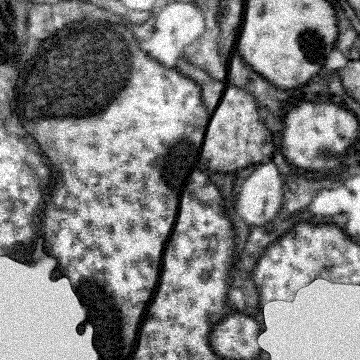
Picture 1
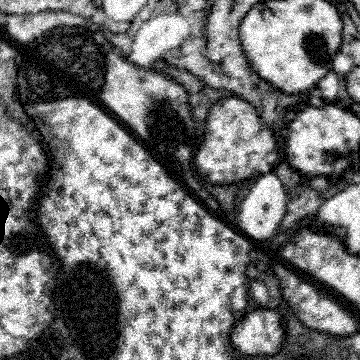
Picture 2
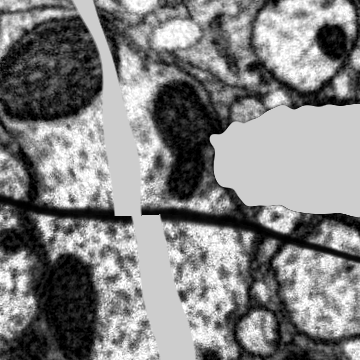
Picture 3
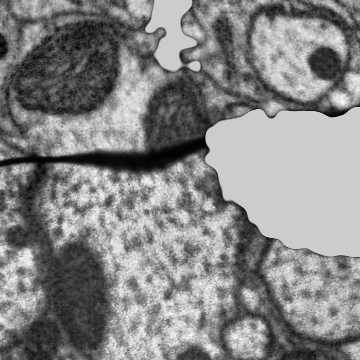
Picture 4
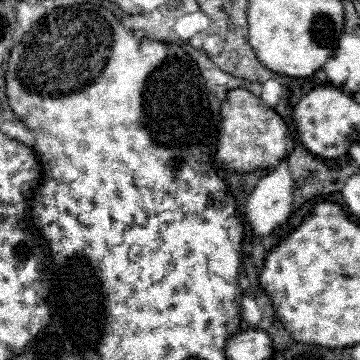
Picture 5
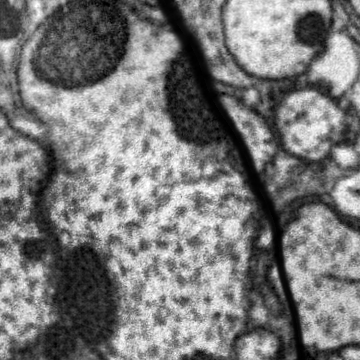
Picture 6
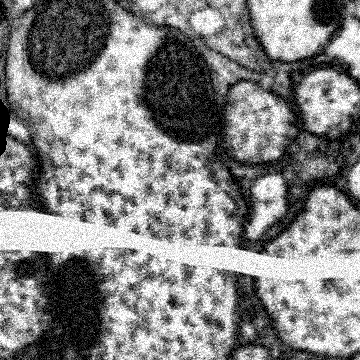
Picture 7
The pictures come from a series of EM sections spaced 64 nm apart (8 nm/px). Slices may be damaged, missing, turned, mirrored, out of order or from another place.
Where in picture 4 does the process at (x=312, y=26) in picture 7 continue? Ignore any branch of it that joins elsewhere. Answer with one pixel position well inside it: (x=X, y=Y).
(x=298, y=60)

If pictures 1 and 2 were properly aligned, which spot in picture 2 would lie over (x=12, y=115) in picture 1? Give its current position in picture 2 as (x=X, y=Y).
(x=15, y=101)

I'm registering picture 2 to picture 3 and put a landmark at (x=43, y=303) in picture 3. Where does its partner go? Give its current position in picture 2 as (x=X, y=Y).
(x=61, y=303)

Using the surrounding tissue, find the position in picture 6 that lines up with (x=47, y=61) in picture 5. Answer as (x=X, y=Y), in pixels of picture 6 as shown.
(x=62, y=56)

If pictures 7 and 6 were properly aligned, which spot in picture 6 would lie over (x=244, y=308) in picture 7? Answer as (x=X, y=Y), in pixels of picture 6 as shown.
(x=254, y=296)

